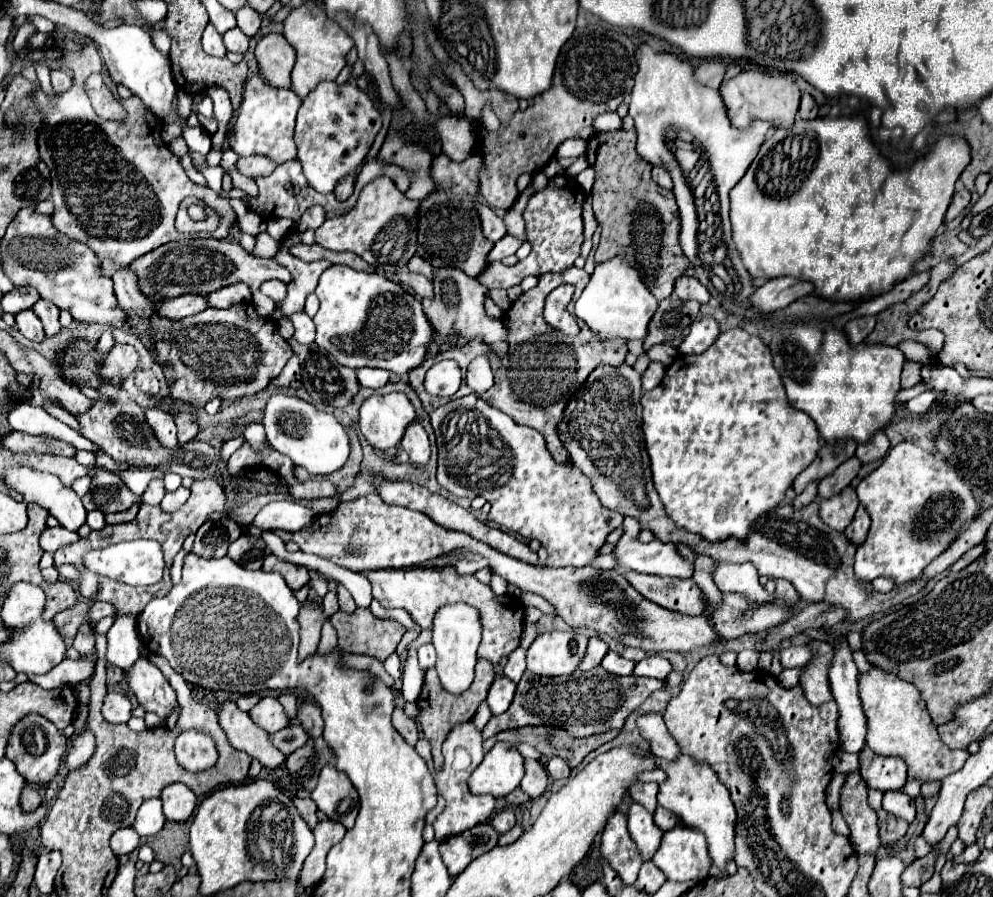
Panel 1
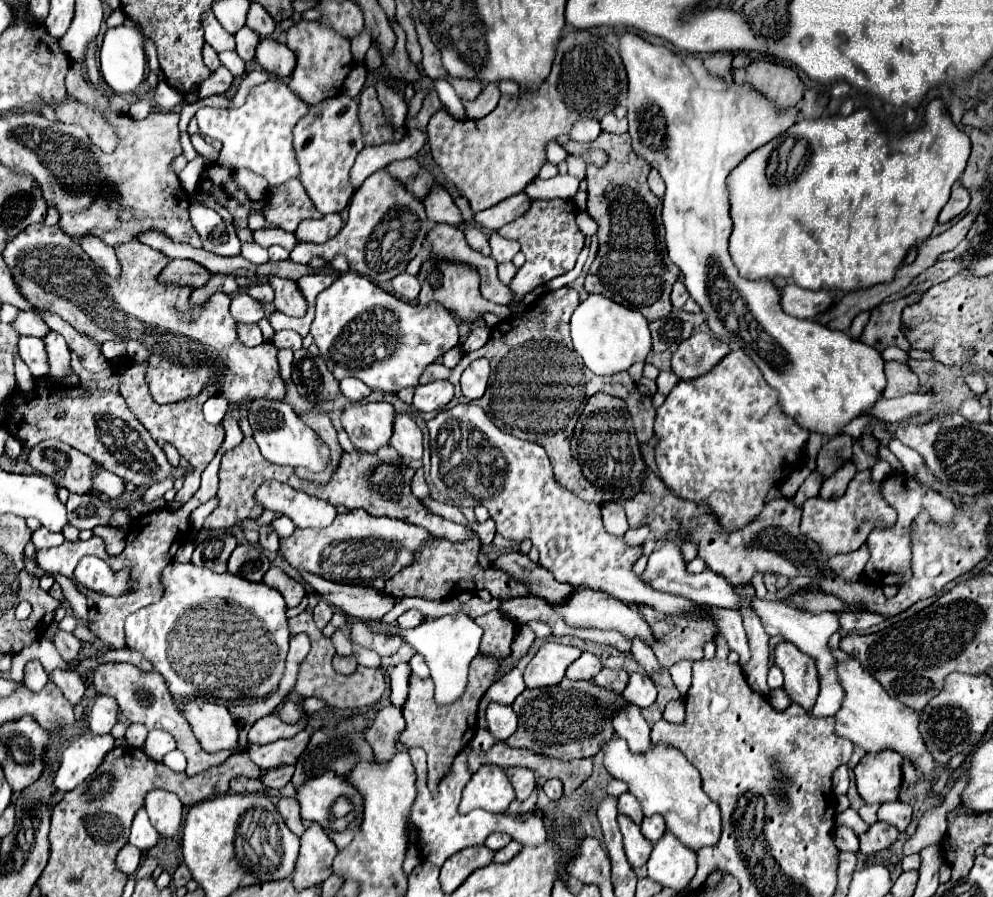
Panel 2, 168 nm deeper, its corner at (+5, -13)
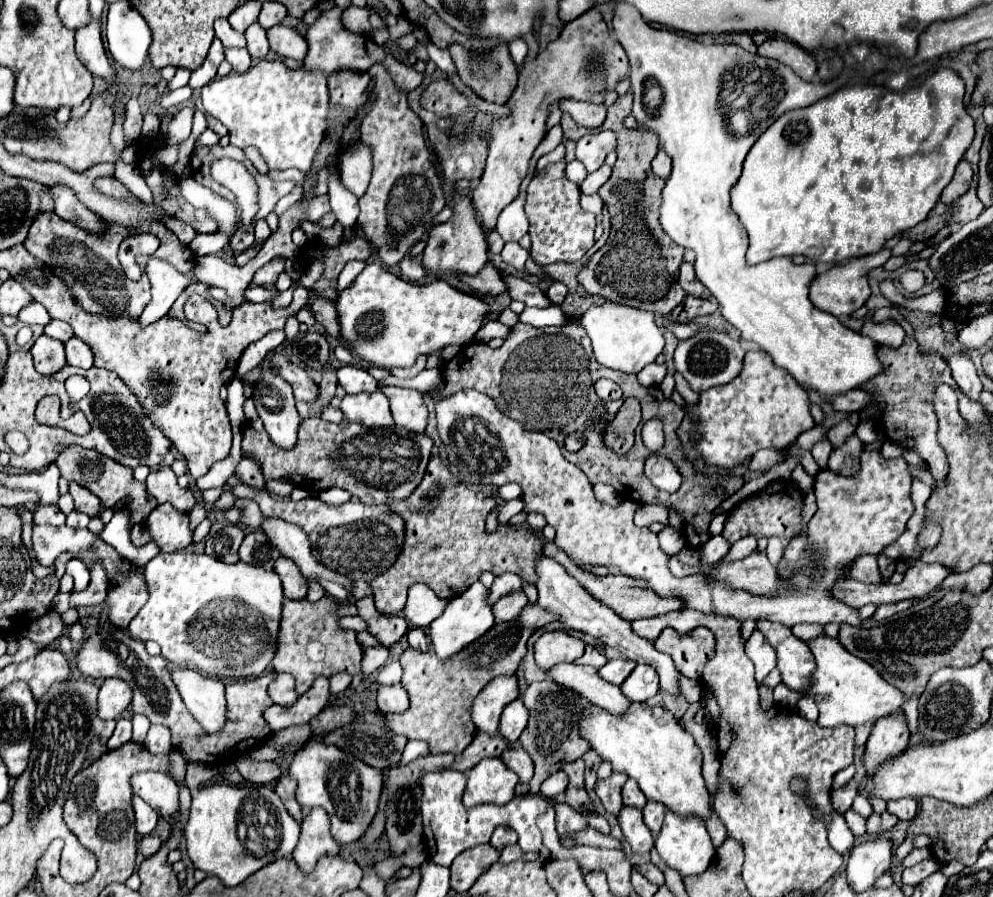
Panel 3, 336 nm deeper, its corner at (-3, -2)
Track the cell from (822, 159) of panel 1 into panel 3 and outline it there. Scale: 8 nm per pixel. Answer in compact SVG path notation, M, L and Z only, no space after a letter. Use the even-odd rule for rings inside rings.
M938 69L934 75L926 77L920 85L910 87L902 93L890 91L882 85L856 83L856 85L842 87L840 91L832 93L830 97L820 99L818 103L812 103L802 109L786 111L754 143L754 147L750 149L750 153L744 161L742 177L738 179L736 187L732 189L732 211L738 215L740 223L746 227L746 231L750 235L750 249L746 253L748 265L756 265L756 263L768 261L772 257L782 257L782 255L794 257L798 253L806 255L810 261L816 261L816 263L840 263L844 259L864 257L864 255L880 251L886 245L886 241L892 239L896 233L912 229L914 225L918 225L920 221L926 219L930 209L938 203L942 189L950 183L954 169L956 169L958 161L962 159L962 155L966 153L966 149L970 147L972 139L974 139L974 121L964 107L964 81L952 69Z

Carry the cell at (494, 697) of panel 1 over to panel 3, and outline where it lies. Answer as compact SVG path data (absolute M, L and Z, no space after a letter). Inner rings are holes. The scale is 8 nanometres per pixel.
M516 699L502 713L502 719L500 719L500 735L508 743L514 743L522 735L526 723L528 723L528 709L524 707L522 699Z

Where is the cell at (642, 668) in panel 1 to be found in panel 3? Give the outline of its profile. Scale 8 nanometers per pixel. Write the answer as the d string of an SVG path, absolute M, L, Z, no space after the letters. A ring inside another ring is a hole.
M638 665L632 675L622 683L624 695L634 701L646 701L652 699L658 693L658 675L648 665Z

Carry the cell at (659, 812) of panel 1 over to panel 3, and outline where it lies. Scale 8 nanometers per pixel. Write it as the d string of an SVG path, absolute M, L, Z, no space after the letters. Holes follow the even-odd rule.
M648 799L648 803L644 805L642 809L644 813L644 823L648 825L648 829L652 831L652 835L656 837L660 833L660 827L662 827L662 821L664 821L664 813L666 813L666 807L662 803L656 803L652 799Z

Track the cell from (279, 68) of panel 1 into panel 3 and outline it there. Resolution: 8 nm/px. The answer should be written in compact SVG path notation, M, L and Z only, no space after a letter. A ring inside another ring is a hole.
M276 25L268 31L268 41L270 41L270 49L276 51L282 57L292 57L292 59L304 59L308 53L308 43L306 39L284 25Z

